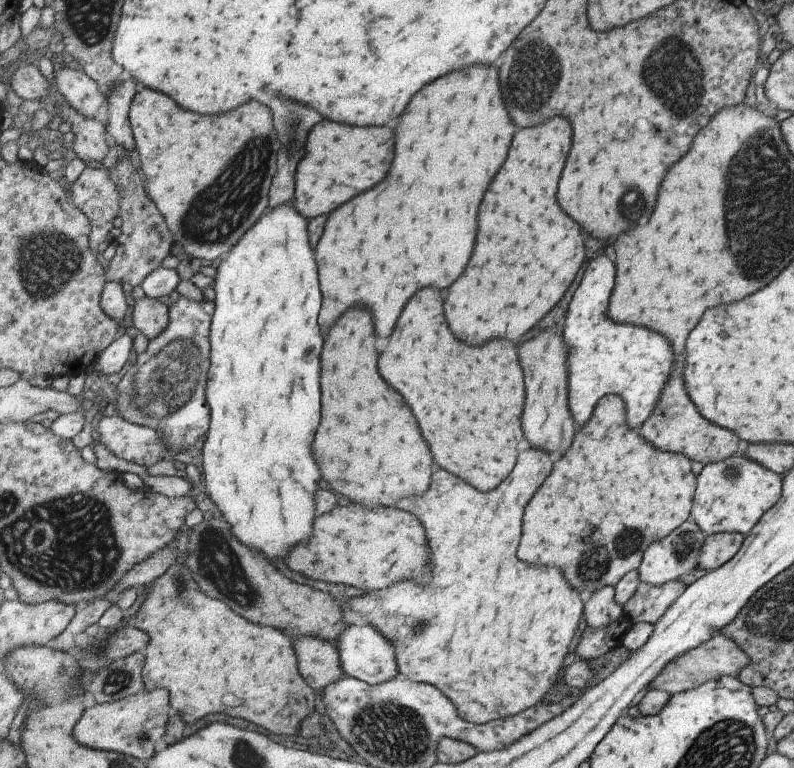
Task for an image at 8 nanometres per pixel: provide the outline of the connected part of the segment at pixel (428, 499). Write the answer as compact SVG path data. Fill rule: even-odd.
M537 448L523 450L521 458L517 460L517 470L513 470L511 478L507 478L501 488L489 492L473 488L447 470L437 470L433 474L433 490L429 490L429 494L405 498L405 502L399 502L397 506L415 512L423 520L431 536L431 544L441 544L439 550L483 550L483 562L433 562L435 576L431 586L399 582L384 590L369 590L341 604L343 612L360 614L367 619L369 625L393 642L401 677L435 684L449 696L449 700L453 700L459 714L475 724L519 714L539 704L549 690L559 686L563 662L585 612L582 598L569 584L565 572L559 566L539 568L517 558L525 506L547 480L551 470L551 454ZM431 504L443 504L443 508L435 508L433 512ZM445 526L449 528L449 532L453 532L451 538L445 538L447 542L453 542L447 544L447 548L443 548Z

